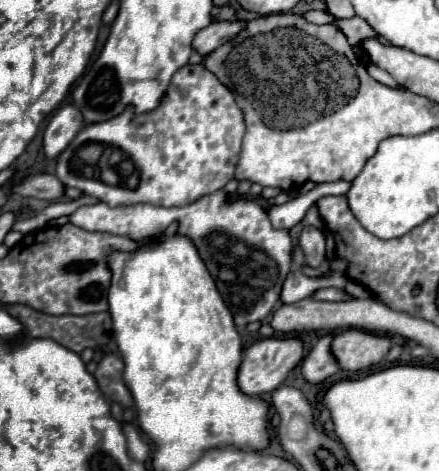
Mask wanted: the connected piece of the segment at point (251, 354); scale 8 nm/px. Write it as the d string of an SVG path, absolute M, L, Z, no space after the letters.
M264 338L246 348L242 364L238 368L238 388L246 396L274 392L284 382L288 372L302 360L302 356L304 356L304 346L296 338Z

